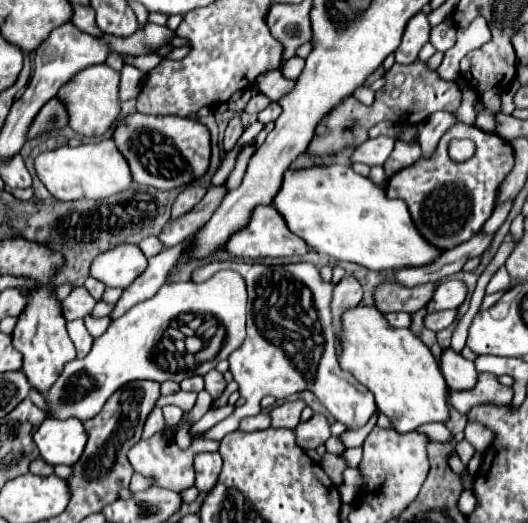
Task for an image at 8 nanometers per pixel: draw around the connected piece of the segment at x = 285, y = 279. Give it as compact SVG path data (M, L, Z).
M210 262L194 270L192 280L194 282L204 282L208 280L214 272L220 270L234 270L240 272L240 276L246 280L248 286L248 336L246 342L230 354L230 372L234 380L240 386L240 394L246 396L246 404L236 408L232 416L226 420L218 422L210 430L204 432L204 438L210 440L222 440L228 432L238 430L238 422L244 416L254 416L260 412L260 400L268 394L274 398L282 400L288 398L296 392L310 390L318 396L318 400L328 408L328 412L342 422L348 430L356 430L360 426L366 426L372 414L376 412L374 404L374 394L356 382L352 374L344 372L338 364L336 358L336 338L334 338L334 328L330 322L330 302L332 302L332 284L324 282L318 274L318 268L310 262L296 262L296 264L286 264L286 266L264 266L264 264L246 264L246 262Z

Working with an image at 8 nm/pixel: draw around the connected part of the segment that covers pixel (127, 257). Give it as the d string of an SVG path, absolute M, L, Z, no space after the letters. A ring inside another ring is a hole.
M134 244L116 246L92 262L90 276L112 288L128 288L148 266L148 258Z

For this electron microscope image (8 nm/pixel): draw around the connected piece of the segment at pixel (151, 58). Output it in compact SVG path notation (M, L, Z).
M149 54L144 56L123 56L123 63L133 65L145 73L149 73L155 68L164 57L157 54Z

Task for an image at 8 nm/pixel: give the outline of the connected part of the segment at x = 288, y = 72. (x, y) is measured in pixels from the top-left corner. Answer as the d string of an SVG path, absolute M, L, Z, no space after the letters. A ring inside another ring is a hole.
M294 56L294 58L290 58L286 64L284 64L284 68L282 68L282 74L286 76L286 78L298 78L300 74L302 74L302 70L304 70L304 58L300 58L300 56Z

